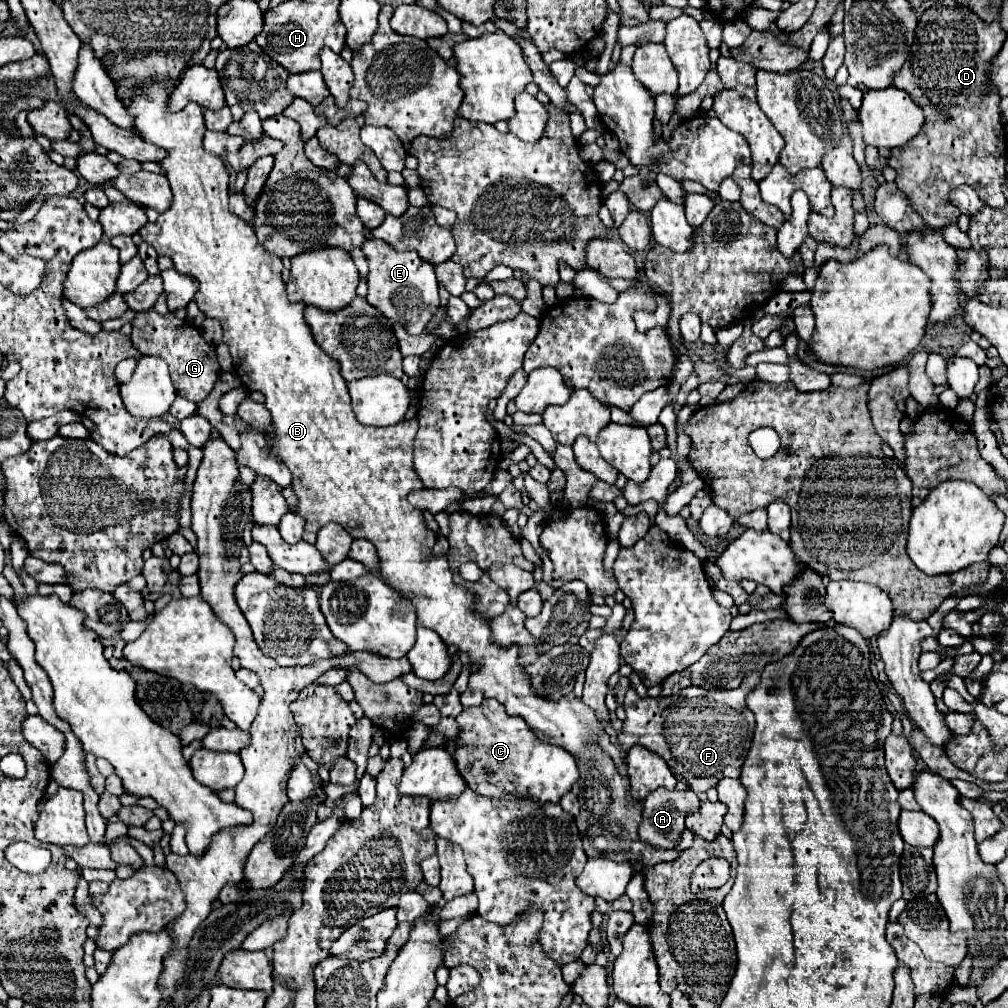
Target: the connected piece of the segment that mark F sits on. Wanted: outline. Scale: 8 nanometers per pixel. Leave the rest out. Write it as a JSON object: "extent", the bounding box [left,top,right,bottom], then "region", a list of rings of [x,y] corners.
{"extent":[618,670,760,794],"region":[[[752,670],[748,676],[744,676],[742,684],[734,690],[706,690],[700,686],[688,686],[682,688],[676,696],[658,696],[658,698],[640,698],[634,688],[626,690],[624,696],[624,726],[618,734],[618,744],[624,752],[628,752],[634,744],[640,744],[648,748],[650,752],[658,754],[666,760],[668,768],[676,776],[676,780],[684,782],[690,790],[696,794],[706,792],[708,788],[714,788],[722,778],[740,778],[740,766],[746,760],[746,754],[750,750],[750,740],[754,734],[754,714],[746,706],[746,696],[760,684],[760,672]]]}

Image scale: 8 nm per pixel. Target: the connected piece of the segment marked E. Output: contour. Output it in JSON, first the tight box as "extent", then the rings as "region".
{"extent":[362,238,440,334],"region":[[[376,238],[366,240],[362,246],[362,252],[370,266],[366,300],[374,308],[378,308],[384,316],[402,324],[408,330],[408,334],[422,334],[430,316],[440,306],[438,280],[436,280],[434,266],[422,260],[418,252],[412,252],[412,250],[396,252],[390,244]]]}

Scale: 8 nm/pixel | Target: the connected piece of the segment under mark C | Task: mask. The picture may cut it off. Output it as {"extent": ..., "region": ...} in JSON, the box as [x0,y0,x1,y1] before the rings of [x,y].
{"extent":[452,700,578,804],"region":[[[484,700],[484,704],[476,708],[462,710],[456,722],[460,726],[460,732],[452,756],[466,786],[476,794],[482,794],[486,798],[502,798],[512,794],[516,798],[530,798],[534,802],[546,804],[546,802],[560,802],[560,798],[566,792],[570,792],[578,780],[578,766],[574,756],[560,746],[552,746],[538,740],[534,732],[528,728],[528,724],[518,716],[508,716],[498,700]]]}

